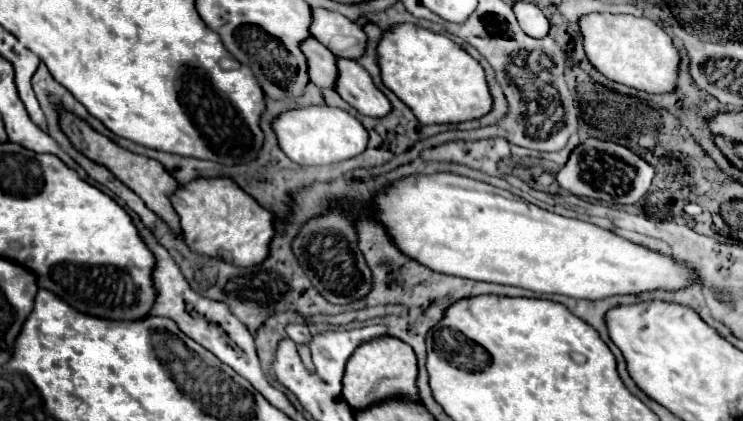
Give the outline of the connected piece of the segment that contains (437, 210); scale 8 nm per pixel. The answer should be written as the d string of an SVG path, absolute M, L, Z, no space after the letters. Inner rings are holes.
M454 174L404 178L392 184L384 194L376 198L376 218L388 228L394 244L404 254L416 258L420 264L426 264L436 272L470 280L520 286L538 294L562 294L580 300L602 300L610 296L656 290L674 292L704 284L698 270L684 260L634 244L590 222L552 214L538 208L536 204L526 202L520 196L494 188L490 184Z

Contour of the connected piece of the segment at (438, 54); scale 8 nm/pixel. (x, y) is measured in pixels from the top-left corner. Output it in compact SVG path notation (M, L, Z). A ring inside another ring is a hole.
M402 24L384 34L380 46L384 84L416 114L422 124L458 124L478 120L492 110L484 68L450 38Z

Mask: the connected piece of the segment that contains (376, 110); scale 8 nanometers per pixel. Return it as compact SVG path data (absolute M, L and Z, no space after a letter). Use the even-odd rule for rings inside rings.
M340 58L340 86L336 92L364 116L384 118L392 112L388 98L374 86L370 74L358 62Z

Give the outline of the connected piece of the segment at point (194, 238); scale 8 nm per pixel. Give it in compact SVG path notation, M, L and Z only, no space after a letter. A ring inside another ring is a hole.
M228 178L196 180L176 190L170 196L170 200L176 214L180 216L184 242L192 252L210 258L220 258L240 268L256 266L270 256L268 248L276 234L274 214L264 206L260 206L232 180Z

